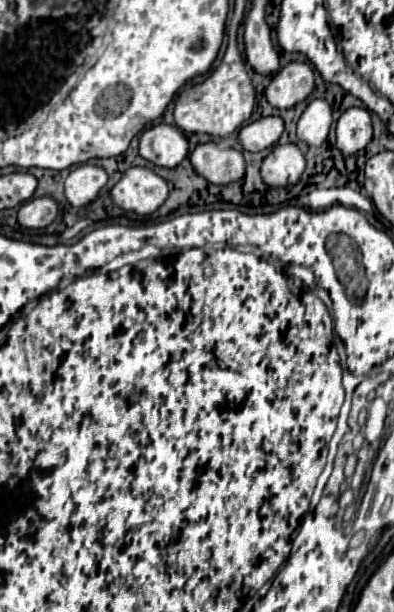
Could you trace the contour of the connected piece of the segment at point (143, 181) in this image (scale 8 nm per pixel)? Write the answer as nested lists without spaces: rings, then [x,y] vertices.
[[[130,168],[110,190],[112,202],[140,216],[150,216],[168,198],[168,184],[148,168]]]

